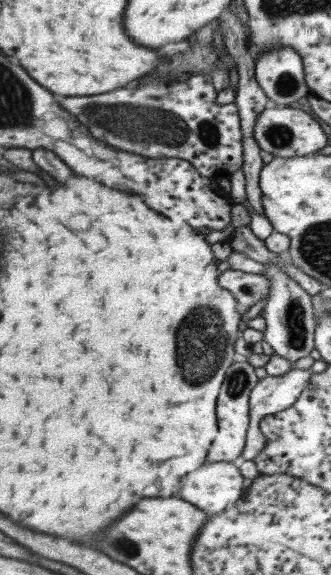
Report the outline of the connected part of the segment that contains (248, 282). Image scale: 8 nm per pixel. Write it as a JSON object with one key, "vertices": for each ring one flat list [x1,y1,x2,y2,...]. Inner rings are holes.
{"vertices":[[229,269,220,272,217,282,234,296,239,307,252,307,260,299,266,300,269,294,269,279,262,274]]}

